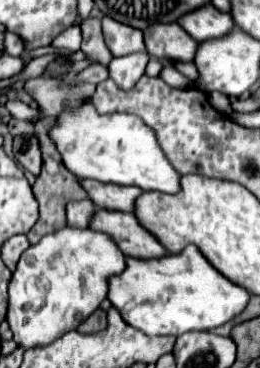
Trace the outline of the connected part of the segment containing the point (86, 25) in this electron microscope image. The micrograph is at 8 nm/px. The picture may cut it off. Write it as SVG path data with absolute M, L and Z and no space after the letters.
M83 19L81 23L81 31L83 31L83 43L81 43L81 51L87 55L87 59L91 63L99 63L99 65L109 65L109 61L113 59L111 51L105 45L103 39L103 31L101 31L101 21L99 19Z

